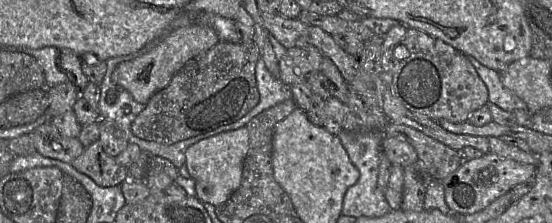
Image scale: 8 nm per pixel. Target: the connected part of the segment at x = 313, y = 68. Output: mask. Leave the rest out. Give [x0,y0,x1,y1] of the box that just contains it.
[279,46,322,86]

